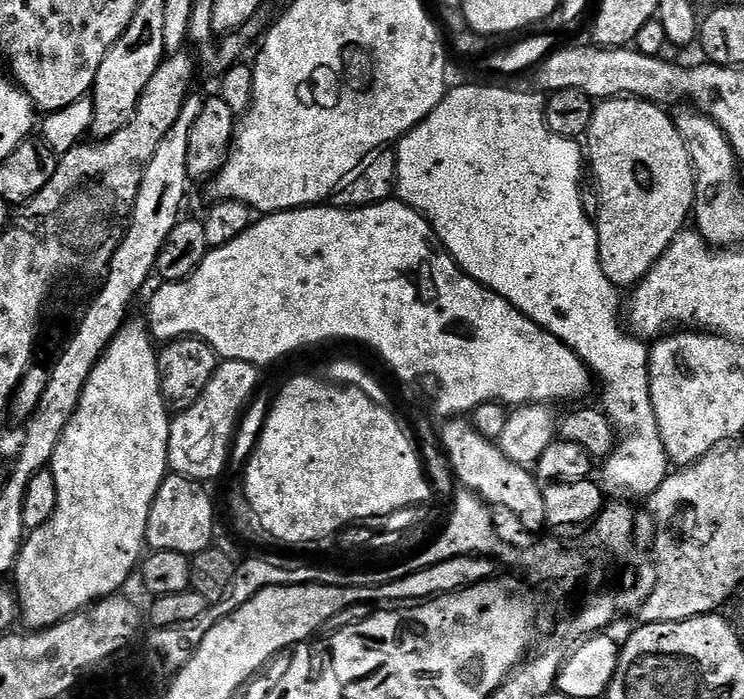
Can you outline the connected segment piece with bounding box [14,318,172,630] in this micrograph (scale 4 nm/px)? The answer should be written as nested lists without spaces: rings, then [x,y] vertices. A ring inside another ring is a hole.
[[[132,318],[125,322],[105,350],[104,357],[94,366],[72,421],[52,455],[50,471],[58,486],[56,513],[50,522],[27,533],[14,569],[19,611],[29,629],[49,628],[75,612],[83,612],[88,605],[119,593],[128,575],[131,572],[133,575],[141,563],[152,504],[170,472],[168,443],[172,425],[160,389],[158,348],[149,325],[140,320]]]

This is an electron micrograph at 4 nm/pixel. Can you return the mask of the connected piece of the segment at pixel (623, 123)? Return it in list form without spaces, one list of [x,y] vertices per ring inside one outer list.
[[[617,98],[615,100],[599,101],[592,109],[592,121],[588,127],[586,137],[586,160],[590,165],[591,175],[594,177],[596,184],[600,188],[600,212],[594,217],[596,233],[598,234],[598,254],[600,255],[600,265],[610,278],[610,282],[615,284],[617,289],[628,290],[640,283],[645,274],[653,268],[654,265],[662,258],[664,252],[674,242],[674,238],[679,232],[685,231],[687,222],[694,212],[696,202],[696,183],[694,182],[694,170],[690,162],[690,154],[680,137],[680,131],[676,129],[676,121],[671,115],[667,116],[665,109],[658,104],[651,104],[649,100],[637,100],[635,98]]]

